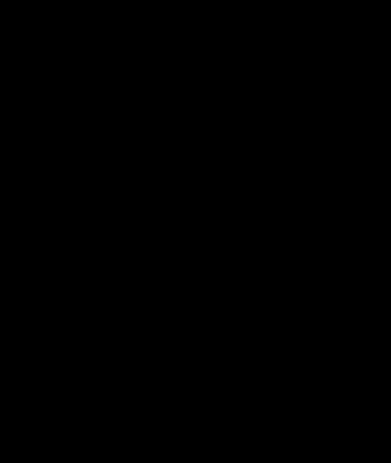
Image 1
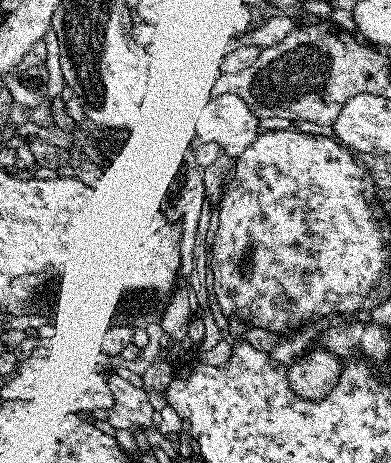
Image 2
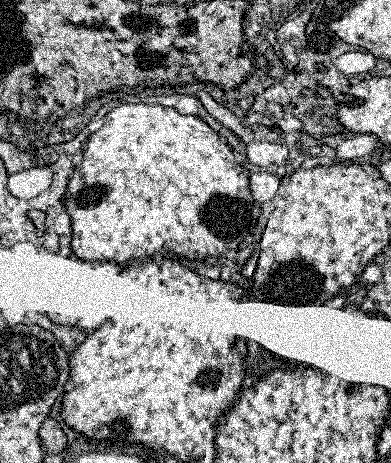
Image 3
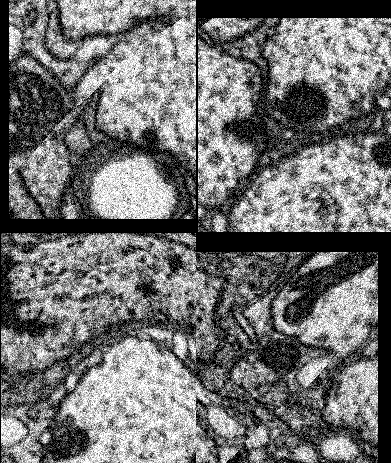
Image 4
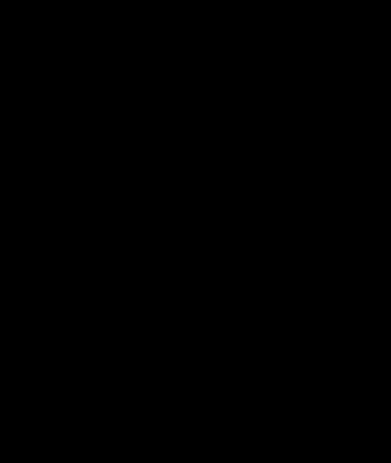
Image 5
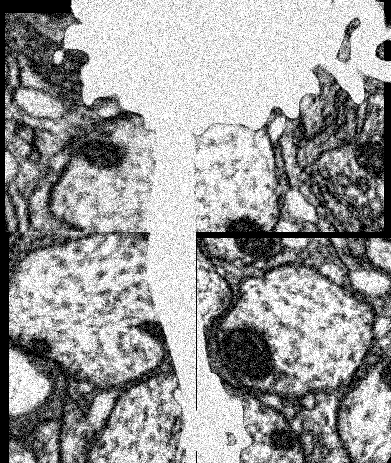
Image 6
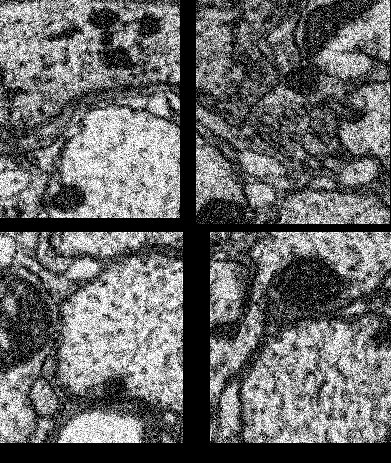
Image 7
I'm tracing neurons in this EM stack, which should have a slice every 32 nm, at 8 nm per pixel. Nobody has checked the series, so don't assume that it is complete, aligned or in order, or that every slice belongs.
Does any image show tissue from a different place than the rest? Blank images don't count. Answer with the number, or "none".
2

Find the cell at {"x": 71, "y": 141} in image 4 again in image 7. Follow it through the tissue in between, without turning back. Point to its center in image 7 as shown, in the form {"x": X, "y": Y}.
{"x": 45, "y": 402}

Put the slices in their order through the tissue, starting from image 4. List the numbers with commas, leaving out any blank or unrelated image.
4, 6, 7, 3

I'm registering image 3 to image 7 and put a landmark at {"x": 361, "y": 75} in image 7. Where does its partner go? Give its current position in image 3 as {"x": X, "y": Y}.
{"x": 365, "y": 72}

